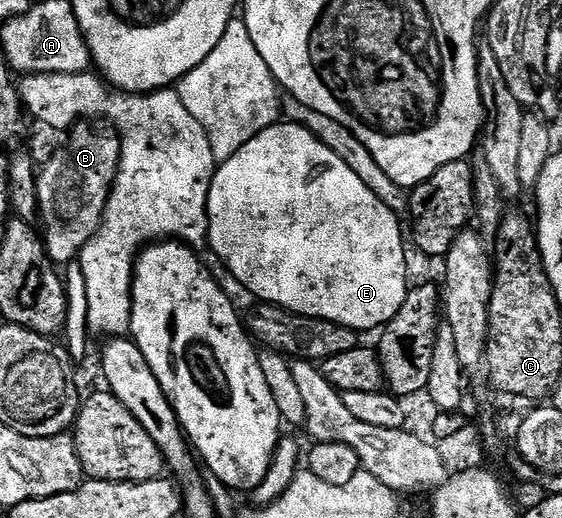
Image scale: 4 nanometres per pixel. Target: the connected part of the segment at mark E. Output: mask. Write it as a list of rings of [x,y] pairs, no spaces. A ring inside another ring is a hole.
[[[280,120],[277,121],[276,125],[267,126],[265,130],[258,132],[246,144],[242,144],[242,148],[238,148],[238,152],[234,152],[234,156],[230,156],[230,160],[226,160],[217,165],[216,175],[212,178],[210,192],[208,193],[208,207],[206,209],[206,225],[208,227],[207,245],[209,247],[212,246],[213,252],[224,261],[225,268],[228,269],[229,272],[232,273],[254,297],[256,297],[256,300],[259,300],[261,303],[270,306],[280,306],[284,310],[289,310],[295,314],[301,314],[302,316],[317,318],[318,320],[330,320],[334,324],[342,324],[346,328],[350,328],[357,332],[363,332],[363,330],[373,330],[373,332],[376,332],[387,326],[390,320],[394,320],[394,316],[398,316],[398,312],[402,308],[402,304],[406,300],[406,296],[410,289],[410,281],[408,282],[408,262],[404,259],[404,238],[400,235],[400,222],[396,218],[399,218],[397,211],[389,210],[386,204],[382,204],[378,200],[378,196],[374,196],[374,192],[370,192],[370,188],[366,188],[366,184],[362,184],[362,180],[358,180],[357,174],[351,170],[350,164],[346,164],[346,160],[341,160],[334,152],[330,152],[330,148],[326,148],[326,144],[322,144],[322,140],[318,140],[306,128],[302,128],[298,125],[297,122]]]

